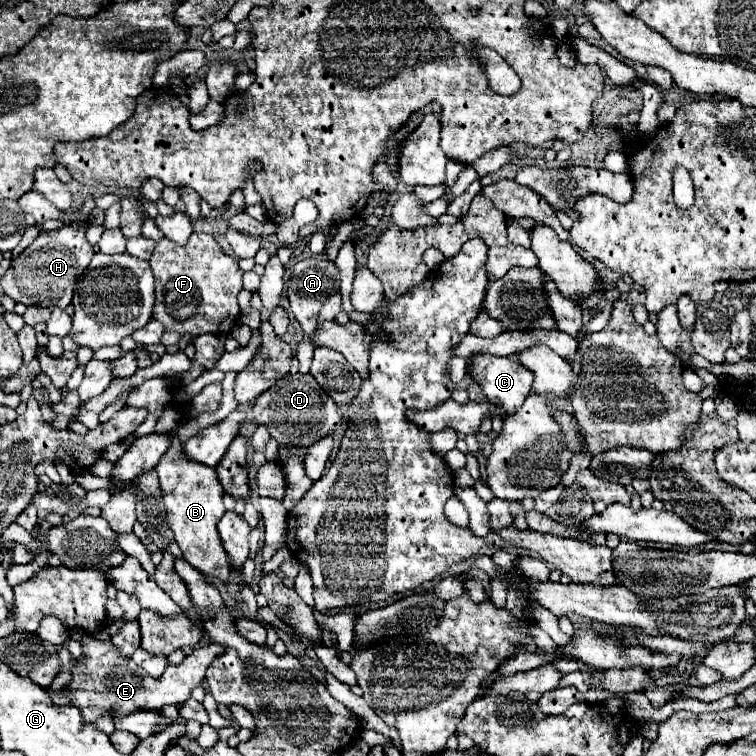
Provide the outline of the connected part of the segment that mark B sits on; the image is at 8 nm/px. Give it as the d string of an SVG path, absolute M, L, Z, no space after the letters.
M172 438L170 450L166 450L166 454L156 464L156 472L160 478L162 498L168 512L168 526L174 532L174 538L184 558L202 574L228 582L230 564L228 564L226 550L222 548L222 540L218 538L218 528L216 528L218 520L226 512L222 504L224 490L218 484L216 470L210 466L202 466L198 462L186 460L186 456L182 454L180 440Z

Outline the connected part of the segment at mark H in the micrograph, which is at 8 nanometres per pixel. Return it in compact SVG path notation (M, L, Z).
M80 222L58 230L42 232L32 246L28 246L18 258L10 262L8 272L2 276L4 292L14 302L22 302L26 306L36 304L46 308L52 306L66 308L72 300L78 278L82 276L94 254L92 244L86 240L86 230L88 230L88 222Z

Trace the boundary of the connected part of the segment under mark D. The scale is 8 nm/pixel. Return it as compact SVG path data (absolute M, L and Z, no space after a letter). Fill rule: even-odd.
M300 372L284 376L278 384L274 384L274 388L262 392L252 404L252 416L256 426L266 426L278 444L288 446L312 446L324 436L334 434L344 422L342 408L326 392L322 392L314 376Z

